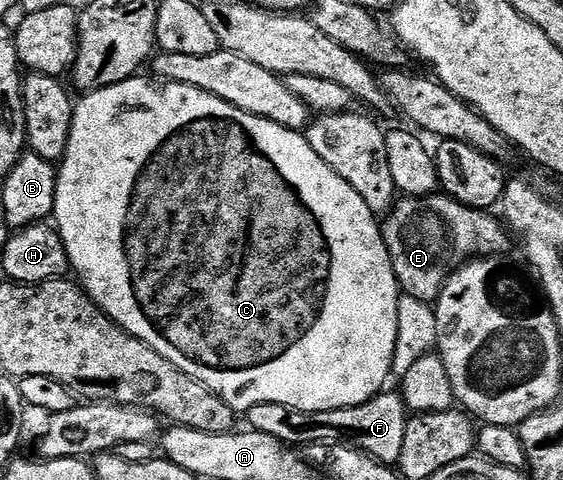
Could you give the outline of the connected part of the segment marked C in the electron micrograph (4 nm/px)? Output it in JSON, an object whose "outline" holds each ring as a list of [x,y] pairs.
{"outline":[[[135,75],[129,77],[127,81],[121,81],[103,89],[87,92],[83,96],[86,98],[82,102],[78,101],[73,106],[74,118],[72,119],[72,131],[68,139],[68,147],[66,148],[66,154],[62,156],[61,162],[57,166],[56,203],[52,214],[53,224],[56,226],[59,236],[62,237],[63,245],[67,249],[69,268],[72,273],[75,273],[73,276],[77,278],[87,295],[94,301],[94,304],[106,316],[111,317],[120,328],[131,333],[136,339],[148,343],[148,347],[152,347],[160,355],[164,355],[164,359],[168,359],[168,363],[180,367],[180,371],[192,375],[192,379],[196,379],[201,385],[207,385],[217,397],[224,399],[224,403],[228,403],[235,411],[242,411],[242,409],[243,411],[249,411],[260,403],[276,403],[289,409],[319,413],[320,411],[356,407],[383,392],[385,385],[382,384],[385,383],[386,376],[392,373],[394,364],[396,311],[398,309],[400,290],[398,288],[398,280],[394,274],[394,268],[390,262],[390,256],[388,255],[388,247],[382,238],[379,218],[370,210],[365,199],[349,183],[344,179],[340,179],[340,175],[336,171],[332,171],[332,167],[328,167],[328,163],[324,163],[324,159],[320,159],[320,155],[316,155],[316,151],[312,151],[312,147],[306,142],[305,136],[301,132],[285,129],[283,125],[277,125],[268,119],[252,115],[248,111],[240,111],[232,103],[228,103],[211,93],[200,91],[191,85],[176,85],[173,83],[158,85],[145,81],[142,75]]]}

